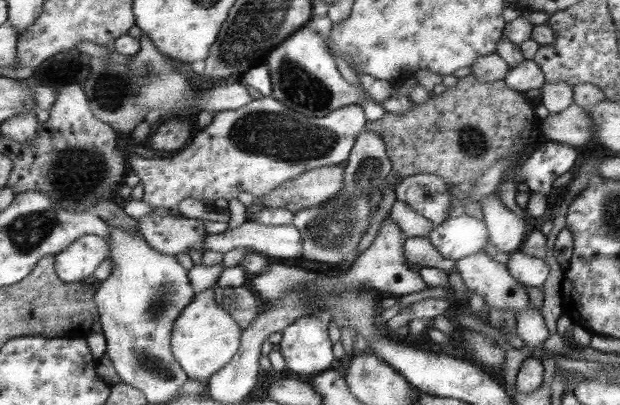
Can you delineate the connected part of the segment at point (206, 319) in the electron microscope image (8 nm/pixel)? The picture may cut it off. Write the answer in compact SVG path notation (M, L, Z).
M217 284L204 292L196 293L173 322L170 347L173 358L185 372L187 379L204 383L226 366L241 345L241 329L232 317L214 302L213 290Z

